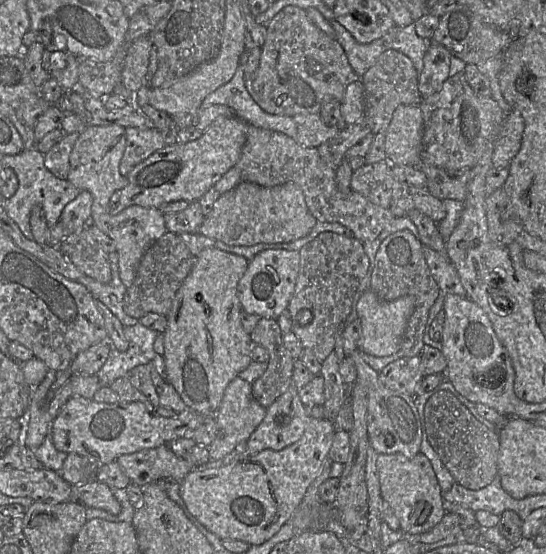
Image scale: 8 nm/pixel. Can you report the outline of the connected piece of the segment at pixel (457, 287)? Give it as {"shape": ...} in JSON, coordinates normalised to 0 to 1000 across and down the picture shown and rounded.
{"shape":[[[775,444],[775,458],[789,496],[800,509],[810,531],[853,534],[852,520],[822,464],[806,458],[784,444]]]}

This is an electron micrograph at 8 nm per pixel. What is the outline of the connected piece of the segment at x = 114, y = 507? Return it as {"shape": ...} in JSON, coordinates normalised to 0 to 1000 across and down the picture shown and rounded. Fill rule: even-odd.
{"shape":[[[179,866],[132,877],[132,897],[158,915],[187,919],[207,930],[222,921],[222,912],[209,897],[205,883]]]}

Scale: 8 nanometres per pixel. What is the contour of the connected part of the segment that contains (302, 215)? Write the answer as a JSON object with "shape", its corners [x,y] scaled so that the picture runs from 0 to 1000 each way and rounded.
{"shape":[[[445,329],[401,356],[363,421],[423,444],[529,439],[562,426],[581,403],[560,370],[555,345],[542,332],[482,338]]]}

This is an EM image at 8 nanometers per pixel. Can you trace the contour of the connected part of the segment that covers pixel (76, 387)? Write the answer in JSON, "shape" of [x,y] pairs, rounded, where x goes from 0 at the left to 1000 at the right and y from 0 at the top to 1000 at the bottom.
{"shape":[[[132,677],[99,713],[88,733],[88,745],[101,756],[115,733],[132,717],[150,715],[170,720],[187,699],[178,677]]]}

